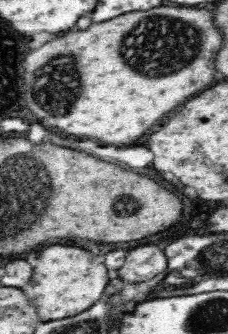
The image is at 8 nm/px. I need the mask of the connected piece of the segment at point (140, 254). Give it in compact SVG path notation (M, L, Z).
M144 245L126 255L126 263L118 275L130 284L149 281L167 268L167 261L158 245Z

